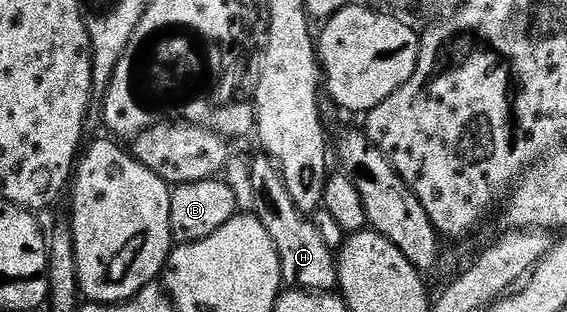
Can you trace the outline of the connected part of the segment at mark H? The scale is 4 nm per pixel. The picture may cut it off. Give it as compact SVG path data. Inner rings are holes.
M259 156L250 166L250 186L254 189L253 213L264 224L268 236L272 236L272 244L276 244L276 252L280 256L280 272L282 281L287 287L309 290L316 294L333 291L338 284L338 260L335 251L324 244L319 230L307 215L292 204L292 196L288 193L288 184L284 184L281 168L273 159Z

